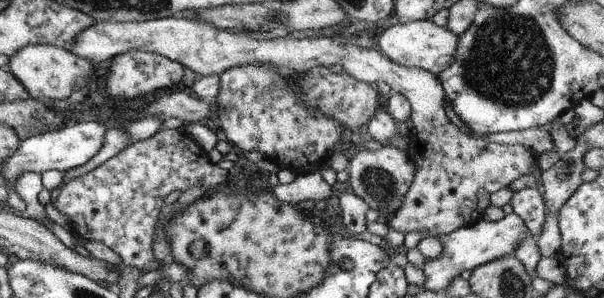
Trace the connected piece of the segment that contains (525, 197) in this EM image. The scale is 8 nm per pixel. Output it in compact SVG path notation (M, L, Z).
M524 188L512 194L509 204L538 241L546 219L544 196L535 188Z

